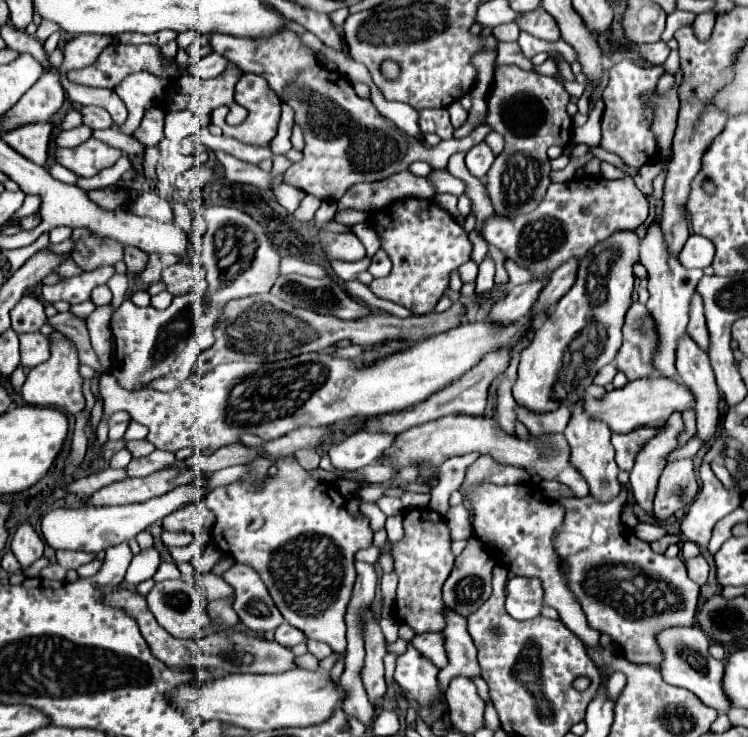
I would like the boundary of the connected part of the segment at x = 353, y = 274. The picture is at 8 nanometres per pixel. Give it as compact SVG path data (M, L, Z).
M363 257L357 263L341 263L341 261L331 261L331 269L335 273L335 277L339 277L341 281L351 281L357 279L357 273L365 271L369 267L369 257Z

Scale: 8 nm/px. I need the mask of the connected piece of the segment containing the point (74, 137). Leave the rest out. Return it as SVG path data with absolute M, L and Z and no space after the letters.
M79 125L75 129L61 131L55 137L55 143L57 143L57 147L77 147L77 145L85 143L89 137L91 137L91 129L87 129L85 125Z

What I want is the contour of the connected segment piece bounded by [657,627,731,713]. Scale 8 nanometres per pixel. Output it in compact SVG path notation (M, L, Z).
M679 627L679 629L665 629L657 637L661 649L663 649L663 665L661 675L669 685L689 689L693 695L697 695L705 705L711 705L713 709L719 709L719 713L727 713L731 709L731 699L723 691L723 673L725 663L709 657L709 639L699 627Z

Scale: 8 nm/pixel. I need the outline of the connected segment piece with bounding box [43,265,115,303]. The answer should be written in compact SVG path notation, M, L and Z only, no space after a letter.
M103 265L91 273L83 273L77 277L63 279L57 285L43 285L43 301L67 301L67 303L83 303L91 299L91 291L95 285L107 283L107 279L115 273L111 265Z

